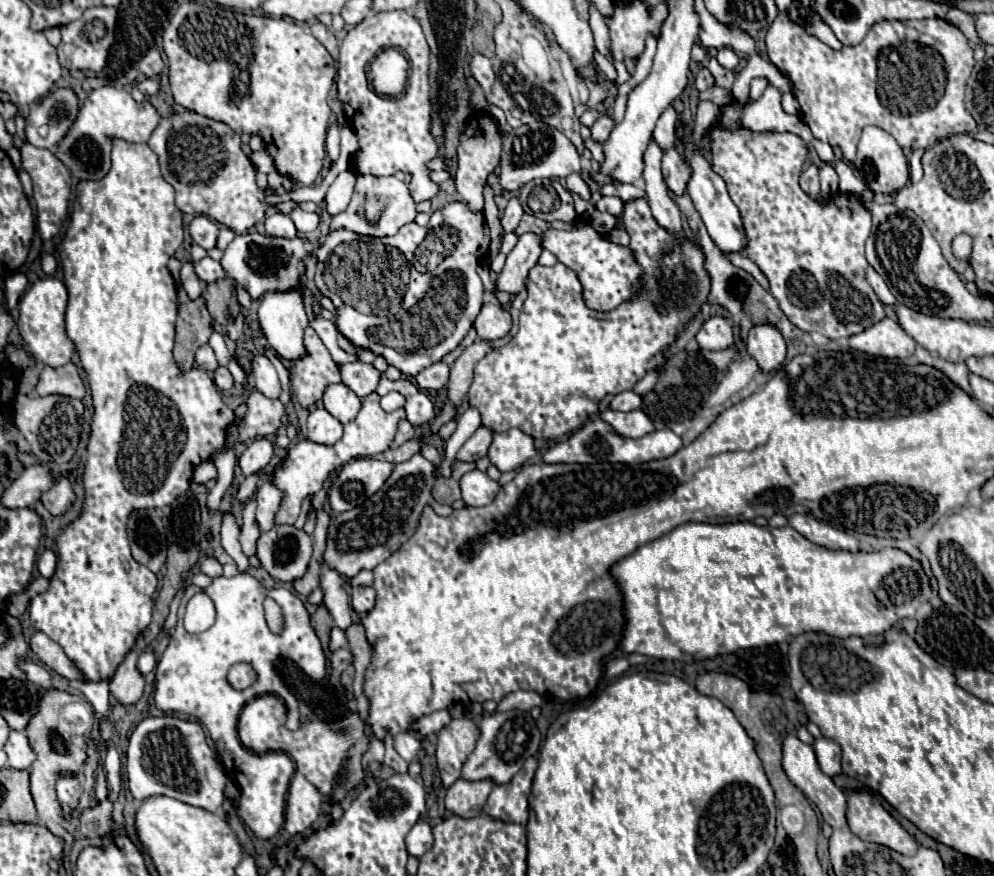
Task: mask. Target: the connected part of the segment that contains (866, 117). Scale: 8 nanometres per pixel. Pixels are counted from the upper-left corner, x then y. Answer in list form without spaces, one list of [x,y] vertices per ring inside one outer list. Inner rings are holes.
[[[787,13],[777,15],[775,23],[769,27],[767,37],[767,55],[773,65],[785,73],[793,85],[793,93],[801,105],[801,119],[809,125],[815,139],[829,145],[839,145],[843,149],[843,159],[847,163],[855,161],[857,141],[863,127],[875,125],[895,137],[901,147],[909,149],[929,149],[935,145],[935,139],[949,137],[955,133],[975,133],[977,123],[969,115],[963,103],[965,83],[975,65],[973,49],[969,47],[967,37],[945,19],[921,19],[921,21],[879,21],[875,23],[863,43],[855,47],[843,47],[839,51],[831,49],[815,35],[805,31],[805,23],[791,21]],[[891,47],[889,53],[889,75],[887,83],[883,77],[881,87],[881,49]]]

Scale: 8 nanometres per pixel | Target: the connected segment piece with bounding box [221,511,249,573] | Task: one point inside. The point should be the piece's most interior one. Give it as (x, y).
(230, 531)

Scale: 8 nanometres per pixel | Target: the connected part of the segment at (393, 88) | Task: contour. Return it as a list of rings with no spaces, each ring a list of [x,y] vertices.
[[[383,49],[369,65],[367,77],[371,87],[385,97],[397,97],[407,87],[409,61],[399,49]]]

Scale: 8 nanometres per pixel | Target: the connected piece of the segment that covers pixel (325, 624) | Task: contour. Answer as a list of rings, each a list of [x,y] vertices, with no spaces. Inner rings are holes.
[[[319,605],[311,619],[313,619],[313,627],[315,627],[315,631],[317,631],[323,647],[327,649],[327,647],[329,647],[329,631],[331,631],[331,627],[333,627],[333,619],[331,619],[327,607],[325,607],[325,605]]]

